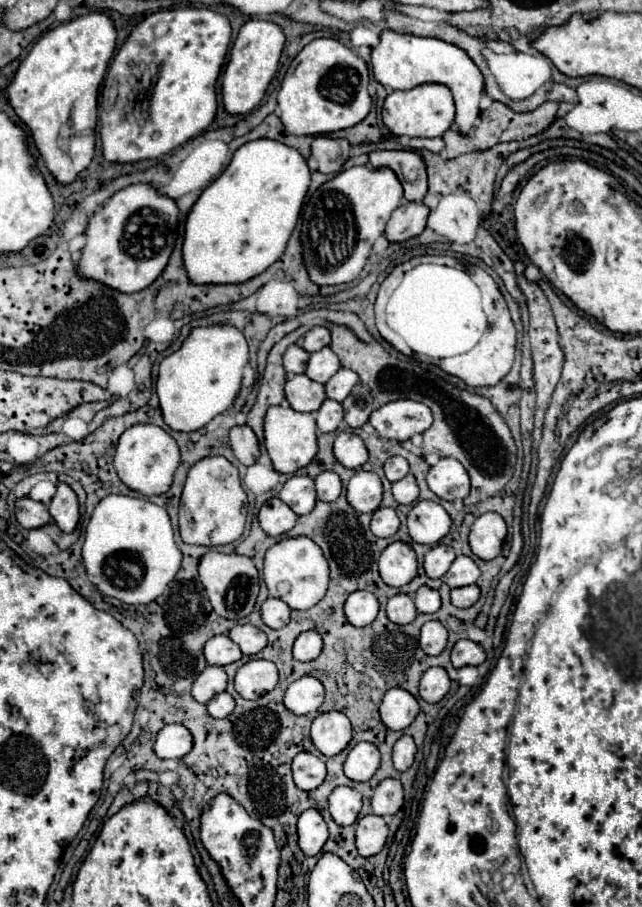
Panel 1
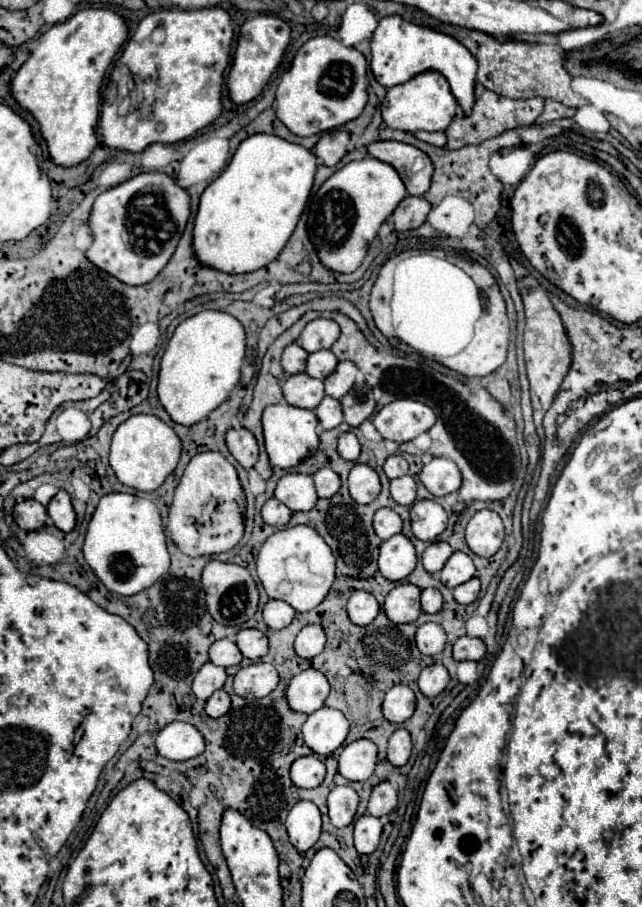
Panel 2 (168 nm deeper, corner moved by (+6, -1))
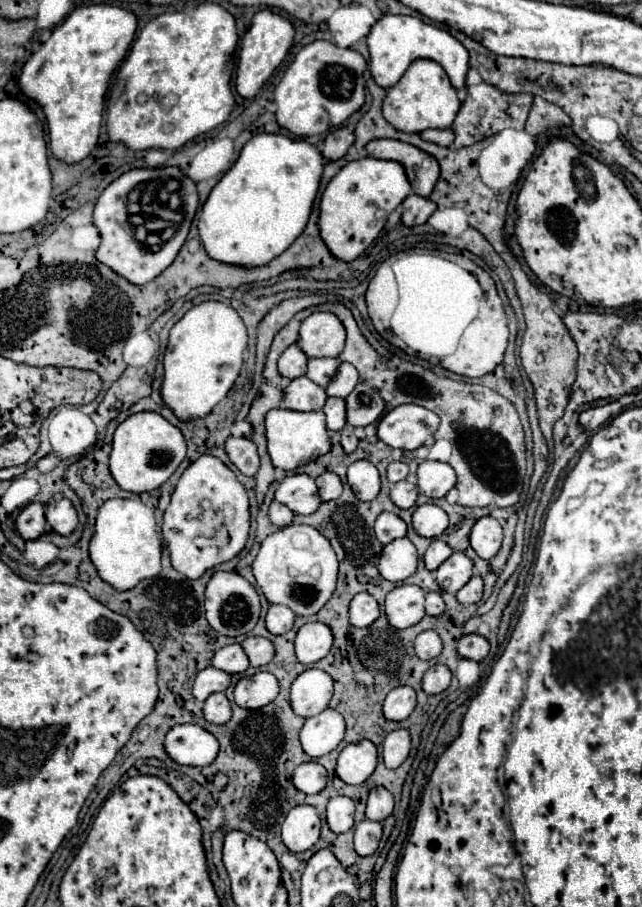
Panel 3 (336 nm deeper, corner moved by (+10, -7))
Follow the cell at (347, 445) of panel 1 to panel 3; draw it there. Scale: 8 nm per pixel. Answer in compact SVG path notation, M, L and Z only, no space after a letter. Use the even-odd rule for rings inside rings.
M345 427L345 429L341 431L341 445L343 445L343 449L345 449L347 453L353 453L353 451L357 449L357 443L359 443L359 439L357 439L357 435L353 433L353 429L351 429L351 427Z

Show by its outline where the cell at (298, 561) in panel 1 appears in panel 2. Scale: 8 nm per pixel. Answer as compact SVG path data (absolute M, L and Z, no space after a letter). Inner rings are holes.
M295 525L273 533L257 555L257 575L269 599L281 599L295 611L311 611L329 593L335 581L335 557L323 537L307 527Z

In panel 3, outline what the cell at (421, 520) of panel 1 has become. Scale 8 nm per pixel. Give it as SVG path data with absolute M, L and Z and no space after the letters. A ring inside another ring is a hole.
M425 503L417 507L417 511L413 513L413 527L419 535L435 539L449 527L449 519L447 519L447 513L439 505Z

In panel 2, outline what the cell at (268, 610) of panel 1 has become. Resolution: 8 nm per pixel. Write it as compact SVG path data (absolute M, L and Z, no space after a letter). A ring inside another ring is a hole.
M267 601L267 605L263 607L263 621L267 623L269 629L287 627L293 615L295 615L295 609L285 601Z

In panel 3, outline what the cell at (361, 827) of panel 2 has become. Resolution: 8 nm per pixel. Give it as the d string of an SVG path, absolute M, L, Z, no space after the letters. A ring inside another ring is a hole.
M361 821L357 827L355 827L355 851L359 855L373 855L379 847L379 841L381 841L381 823L377 821Z

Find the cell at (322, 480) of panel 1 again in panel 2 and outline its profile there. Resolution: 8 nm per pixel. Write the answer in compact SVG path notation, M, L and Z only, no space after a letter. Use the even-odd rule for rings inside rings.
M323 467L319 469L315 475L313 475L313 481L315 481L315 489L317 489L317 495L321 499L329 499L333 497L339 487L341 487L341 481L339 481L339 475L335 471L331 471L329 467Z

